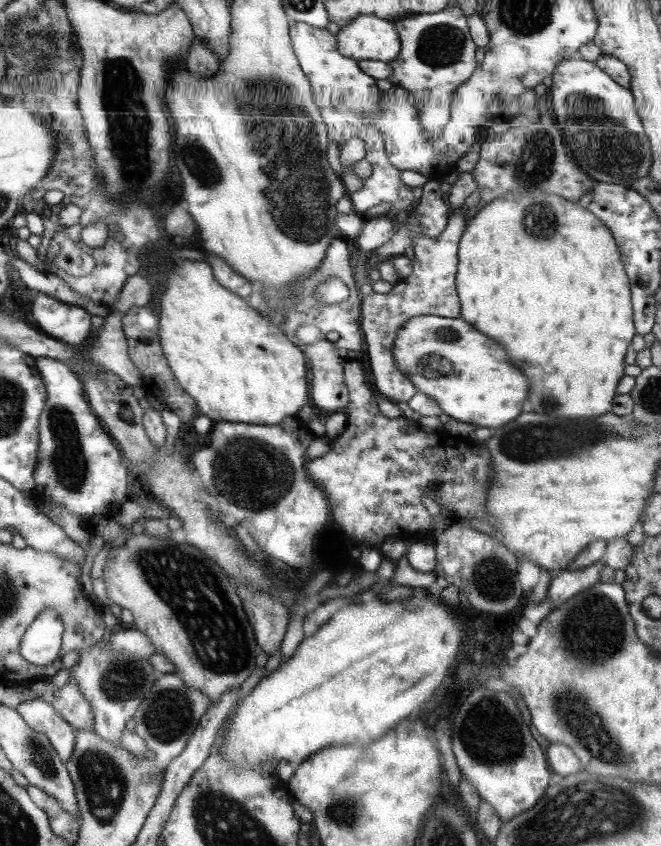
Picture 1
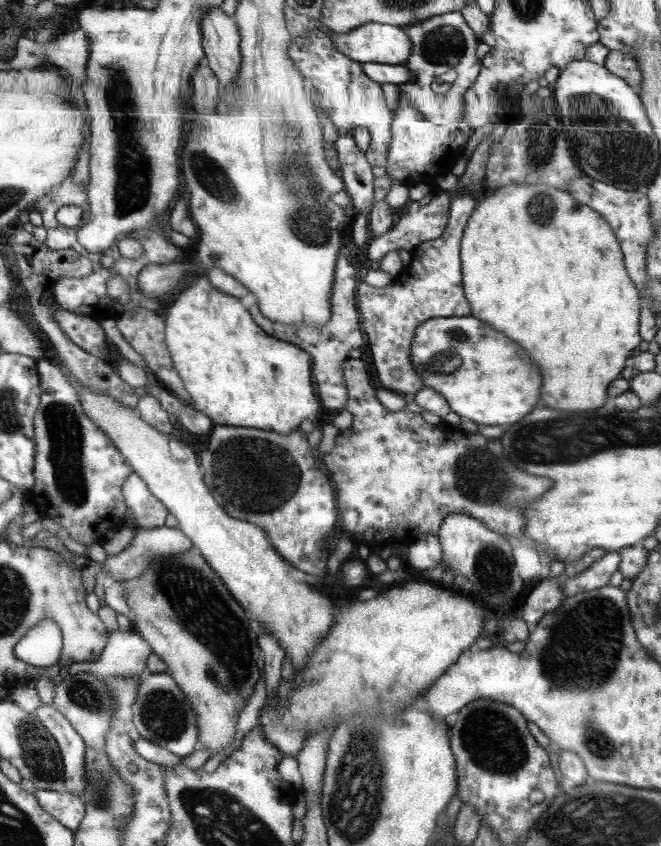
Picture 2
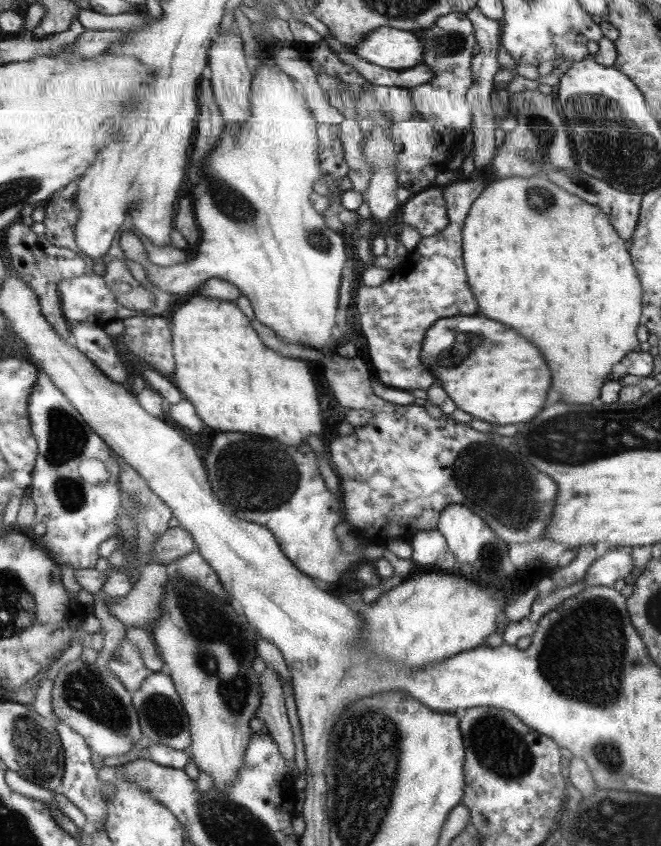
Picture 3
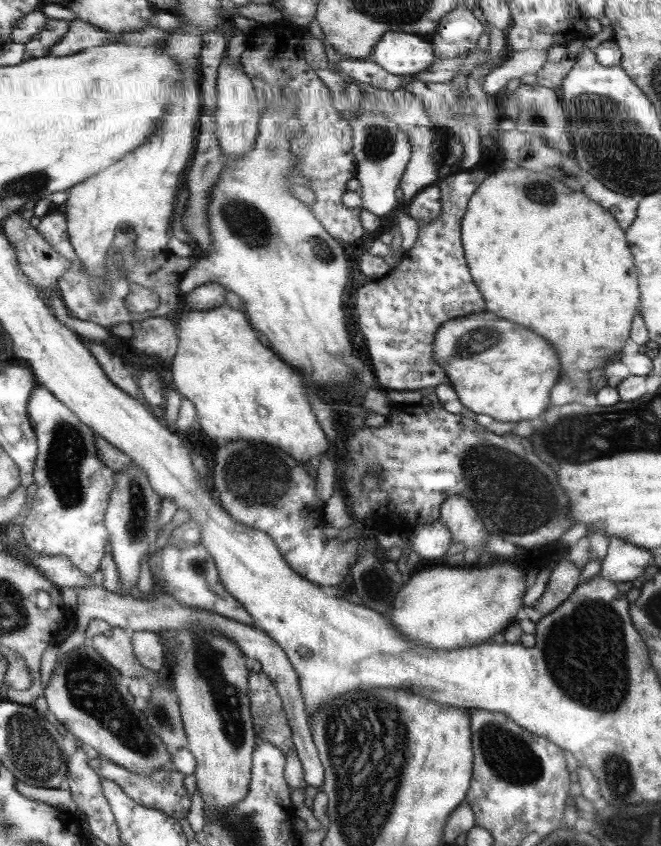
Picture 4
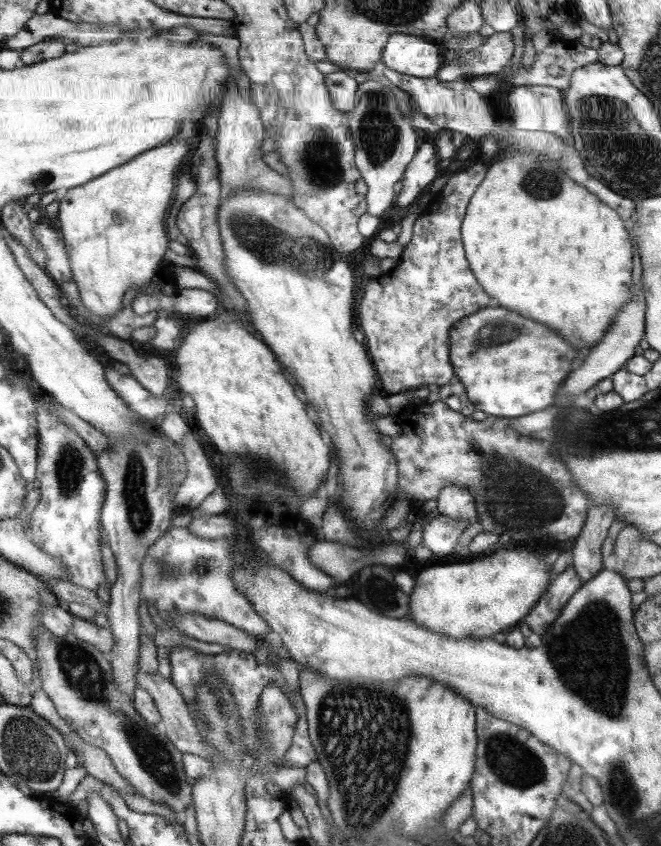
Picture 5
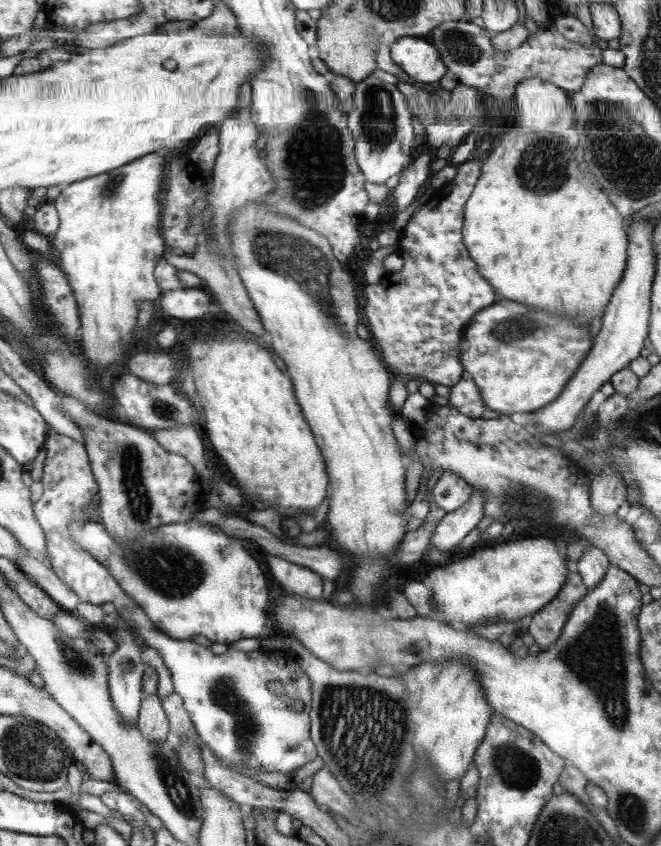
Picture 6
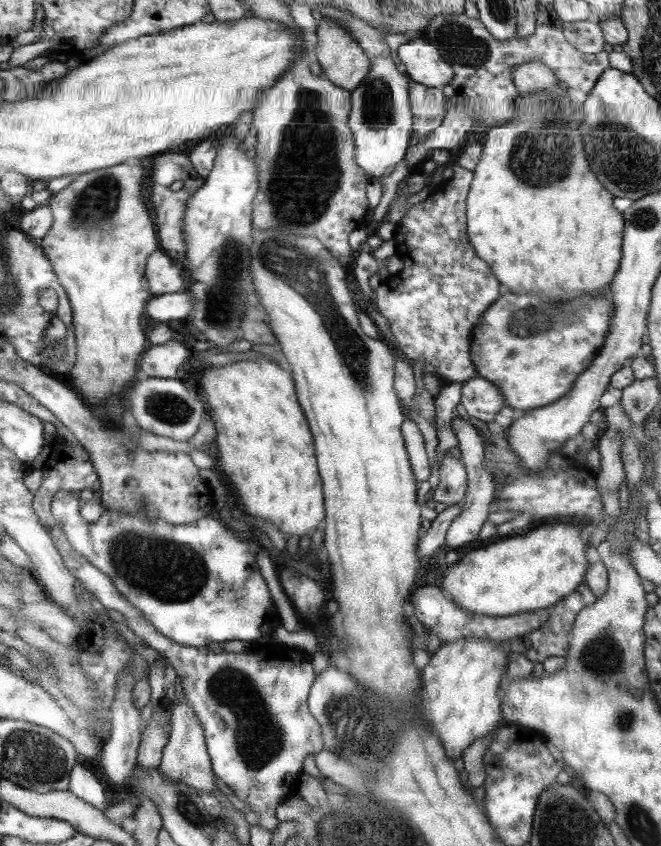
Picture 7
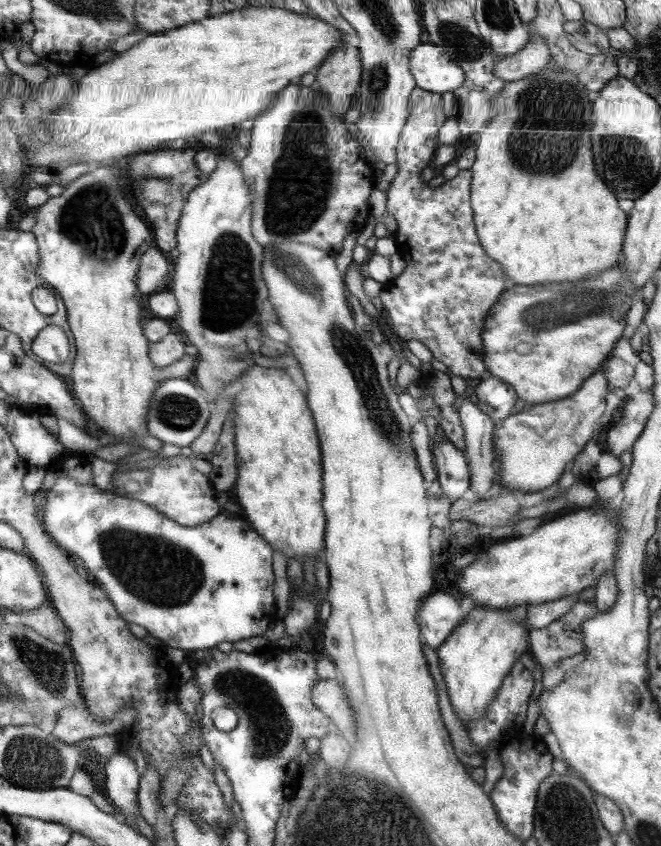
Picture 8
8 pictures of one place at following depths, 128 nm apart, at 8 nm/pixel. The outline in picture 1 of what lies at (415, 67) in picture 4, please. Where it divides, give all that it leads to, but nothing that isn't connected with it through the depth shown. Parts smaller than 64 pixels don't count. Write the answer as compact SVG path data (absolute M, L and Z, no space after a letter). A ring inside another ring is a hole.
M361 14L337 33L337 49L346 58L389 63L399 56L400 39L395 23L371 14Z

